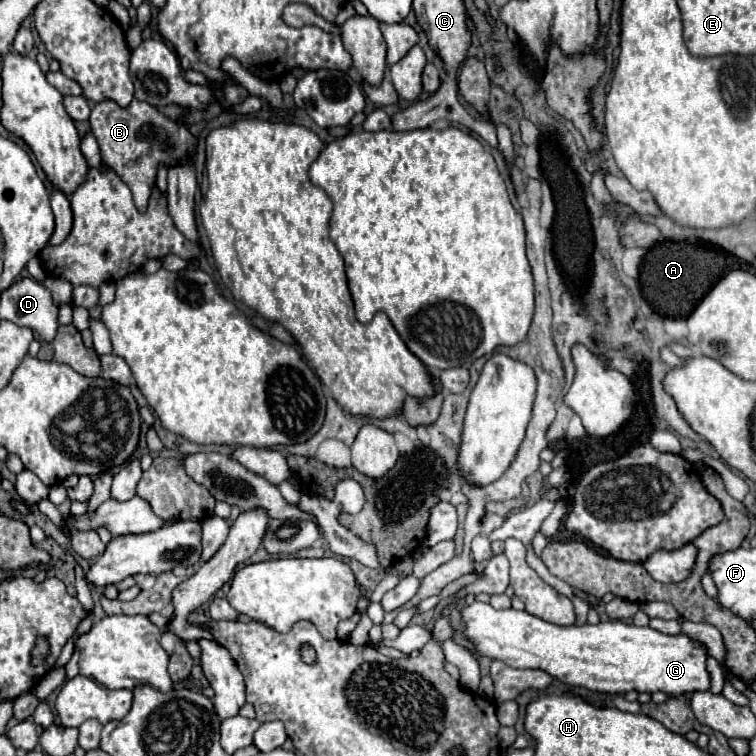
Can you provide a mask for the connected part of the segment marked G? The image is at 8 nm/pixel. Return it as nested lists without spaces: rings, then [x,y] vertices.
[[[477,600],[473,604],[463,604],[459,612],[465,624],[463,634],[473,644],[473,654],[477,658],[487,656],[491,660],[501,660],[513,668],[539,668],[569,686],[581,686],[587,690],[607,692],[607,694],[627,694],[629,690],[653,694],[661,690],[669,696],[679,696],[679,694],[691,694],[697,690],[709,690],[709,674],[705,670],[707,650],[705,646],[701,646],[699,642],[693,642],[685,634],[667,636],[649,626],[639,628],[635,624],[625,624],[623,620],[607,620],[595,626],[591,624],[557,626],[525,610],[515,610],[515,608],[495,610],[491,604],[483,604]]]

